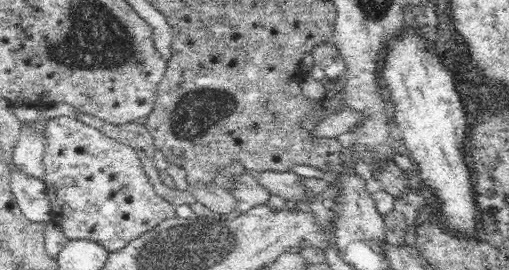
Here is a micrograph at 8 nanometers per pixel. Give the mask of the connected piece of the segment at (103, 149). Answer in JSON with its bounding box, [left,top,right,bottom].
[43,117,176,253]

